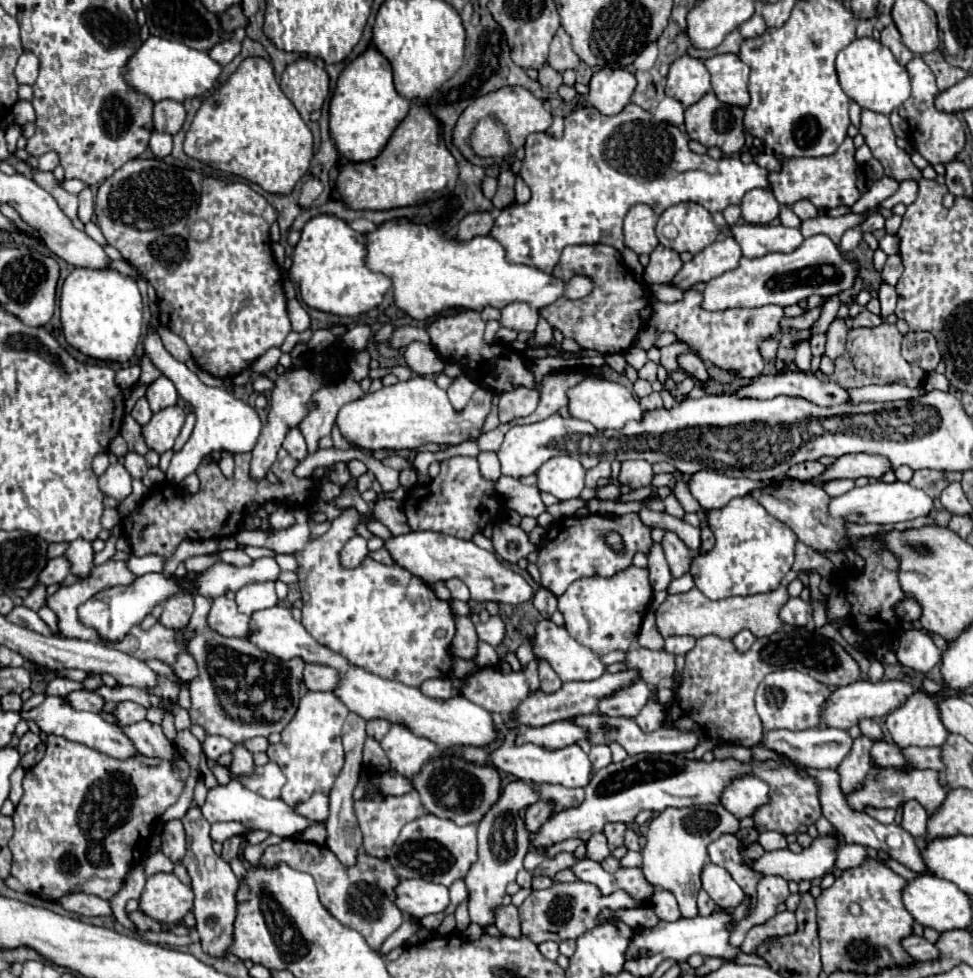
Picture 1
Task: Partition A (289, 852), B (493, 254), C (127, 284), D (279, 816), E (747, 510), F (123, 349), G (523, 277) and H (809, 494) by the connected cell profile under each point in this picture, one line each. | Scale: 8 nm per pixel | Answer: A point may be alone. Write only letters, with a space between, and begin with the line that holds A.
A
B G
C F
D
E
H

